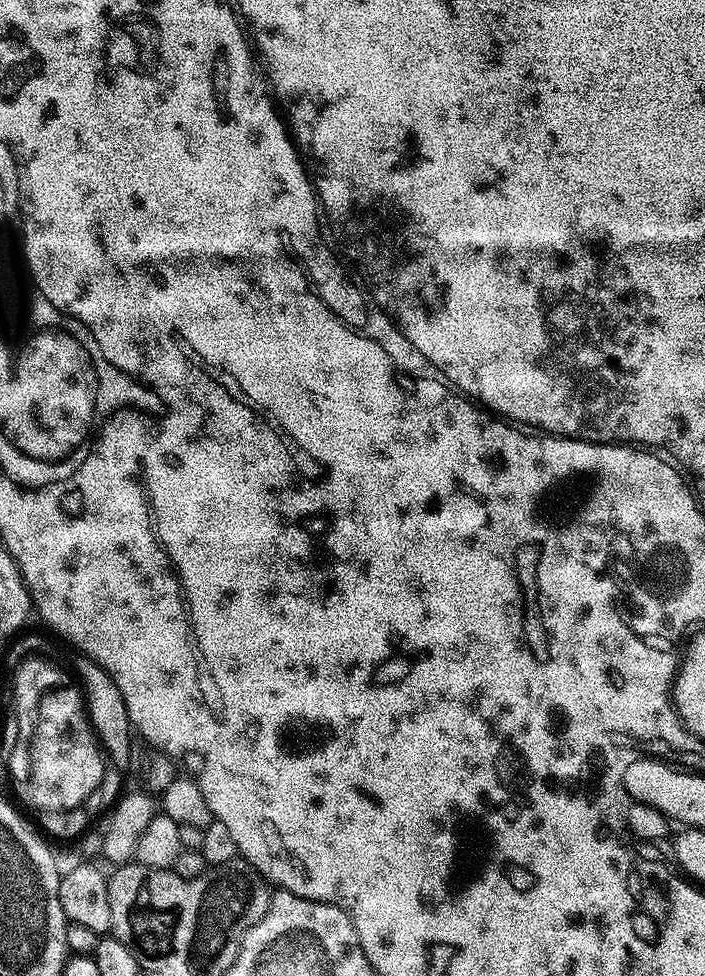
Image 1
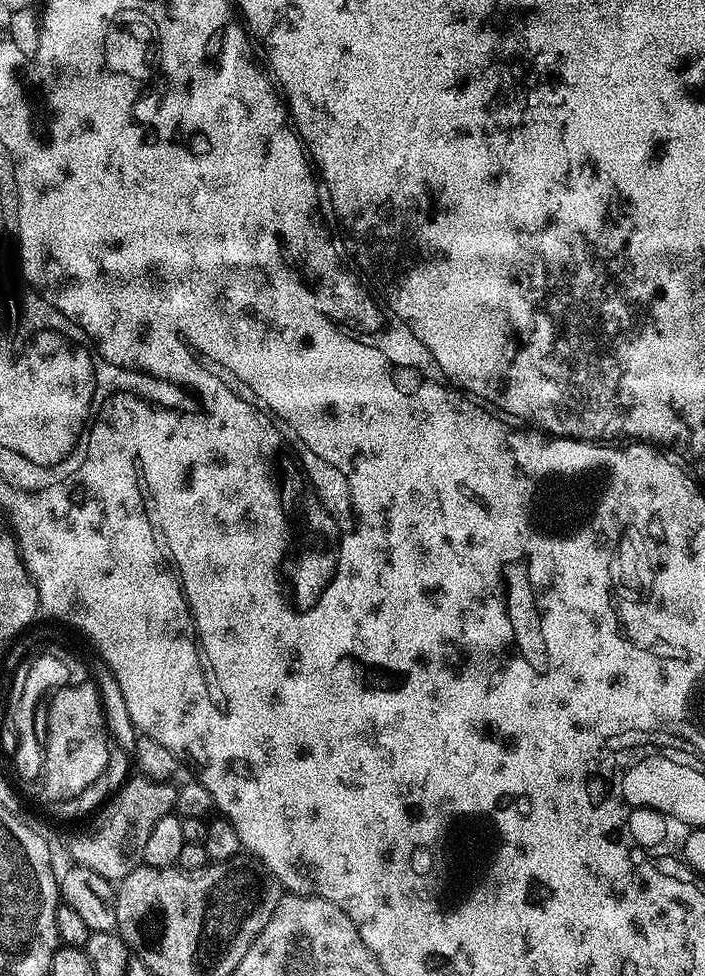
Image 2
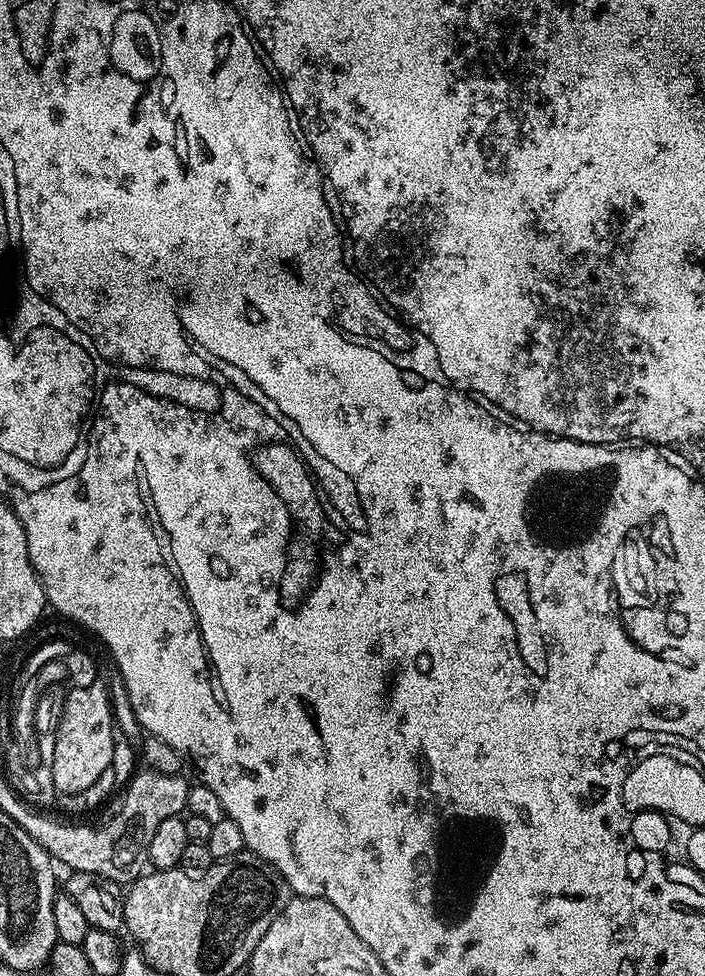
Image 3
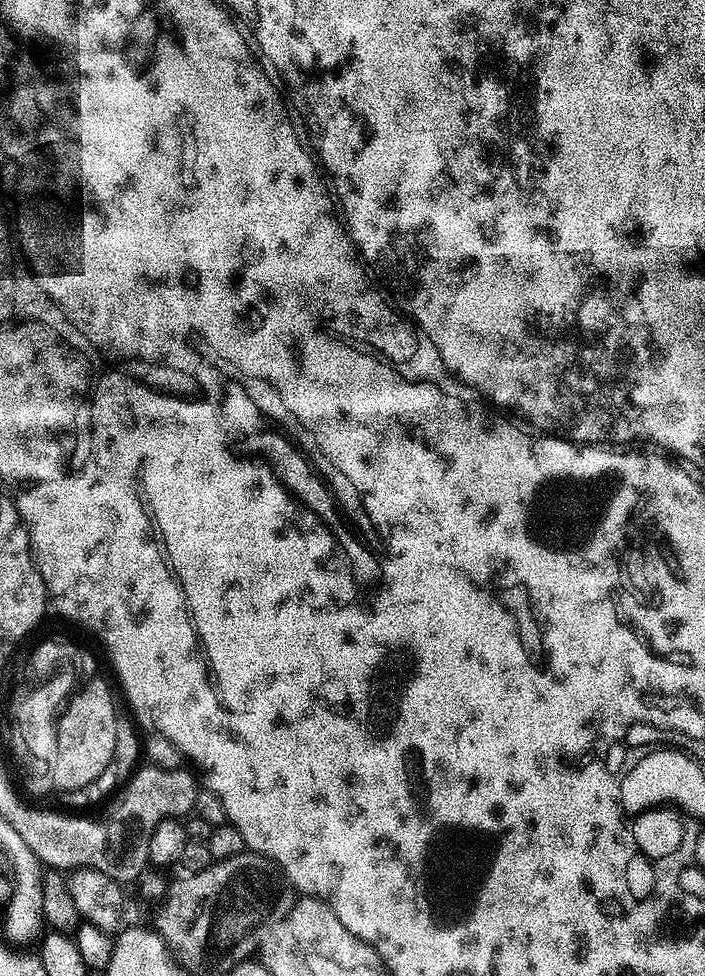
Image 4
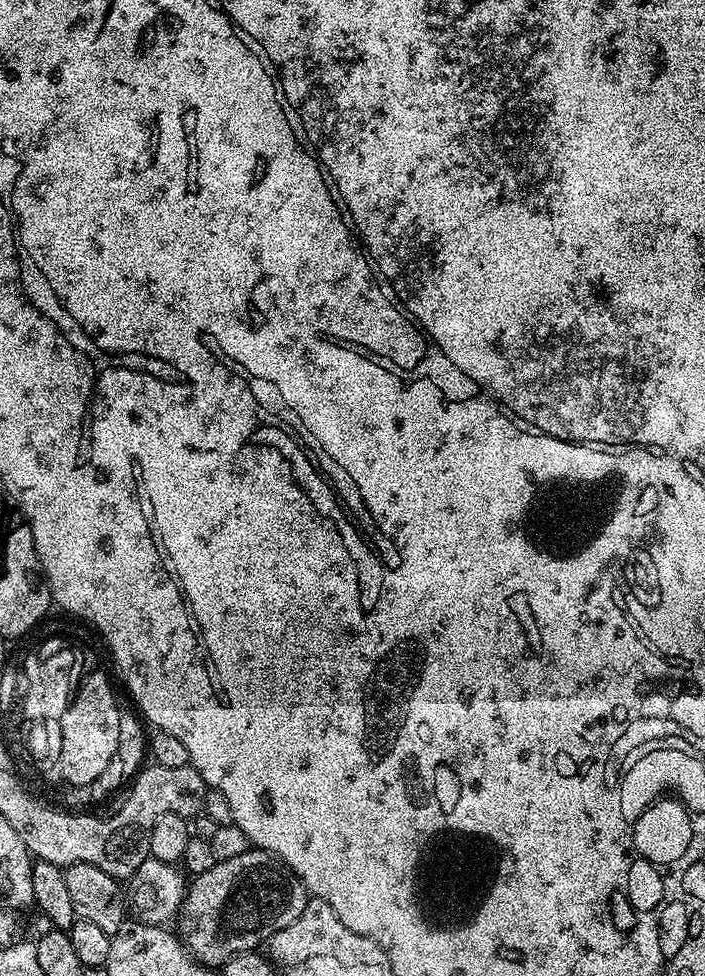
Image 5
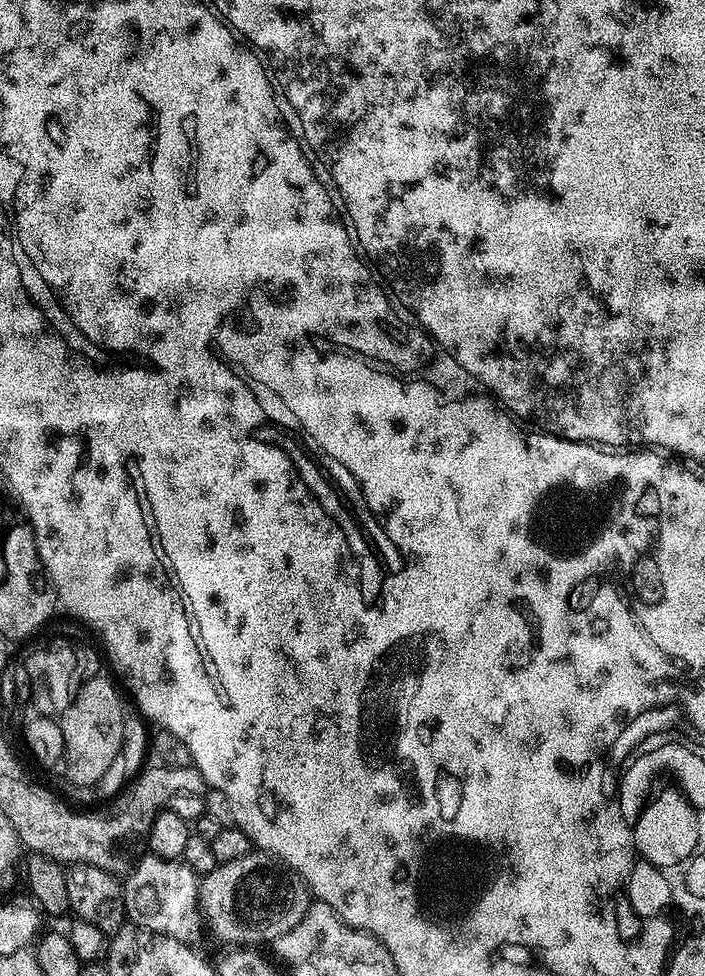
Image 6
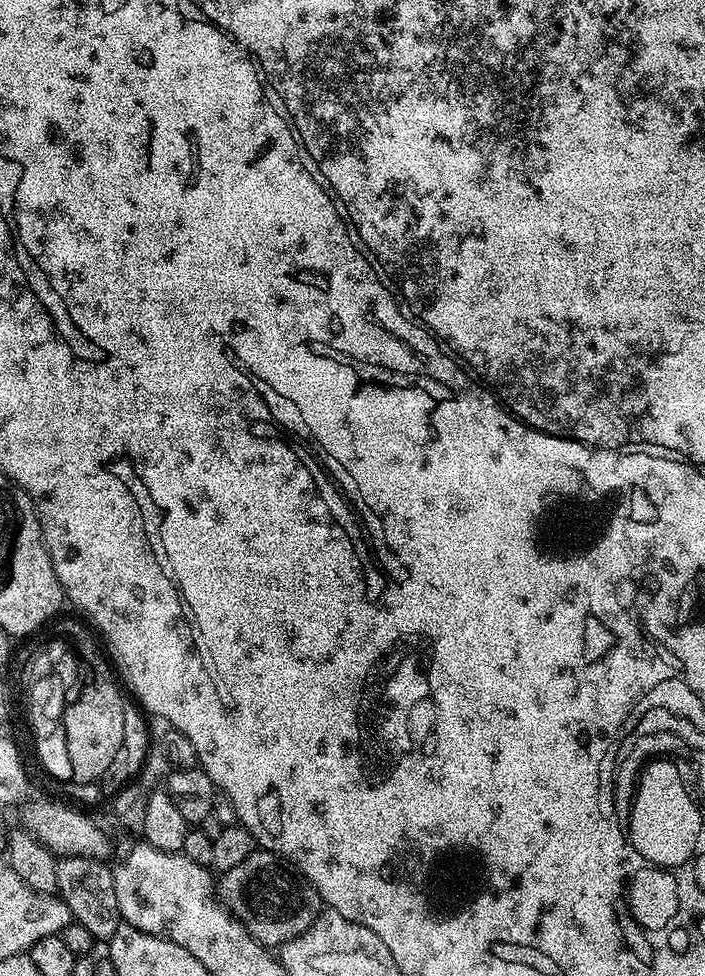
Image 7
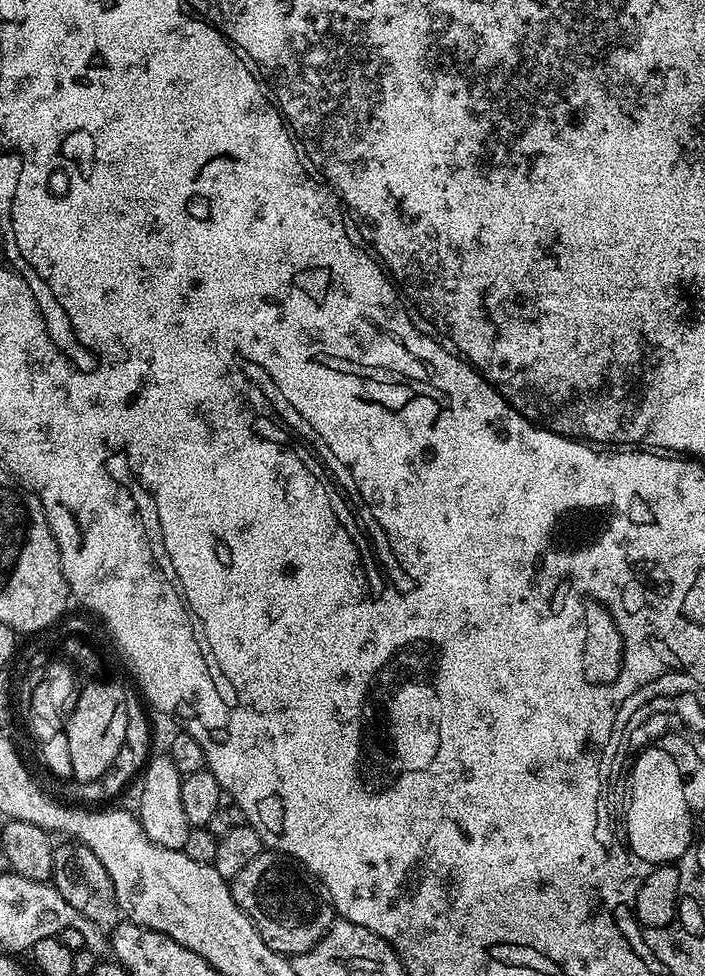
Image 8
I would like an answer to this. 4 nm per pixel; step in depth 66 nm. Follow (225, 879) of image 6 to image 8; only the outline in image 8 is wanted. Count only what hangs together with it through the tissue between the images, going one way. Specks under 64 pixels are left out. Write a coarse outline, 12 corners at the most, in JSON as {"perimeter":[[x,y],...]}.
{"perimeter":[[261,851],[230,881],[262,942],[289,958],[334,923],[295,863]]}

